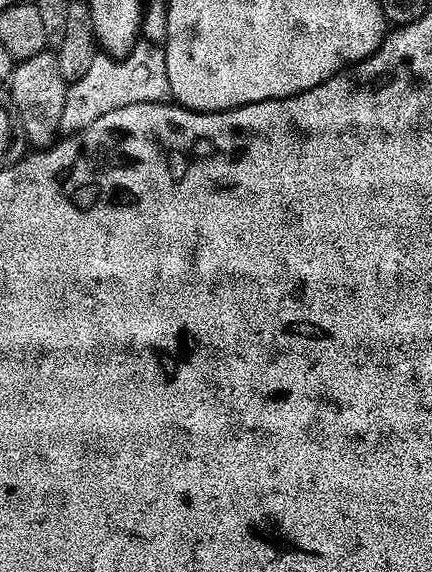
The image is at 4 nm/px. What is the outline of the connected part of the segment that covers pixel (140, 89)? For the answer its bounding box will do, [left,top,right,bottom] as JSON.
[59,41,171,136]

